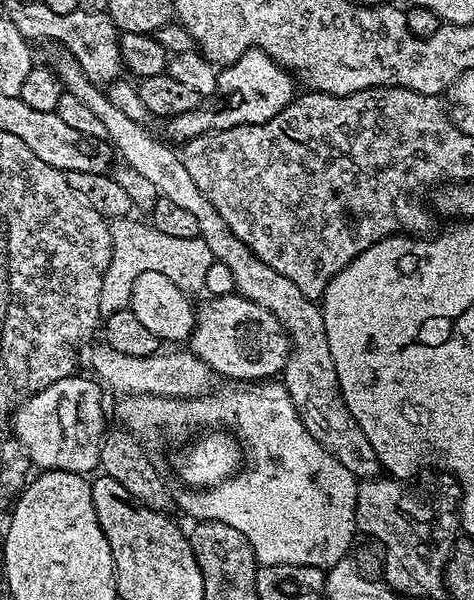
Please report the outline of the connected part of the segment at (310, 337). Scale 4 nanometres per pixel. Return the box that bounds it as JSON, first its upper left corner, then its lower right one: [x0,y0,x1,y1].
[54,54,381,478]

